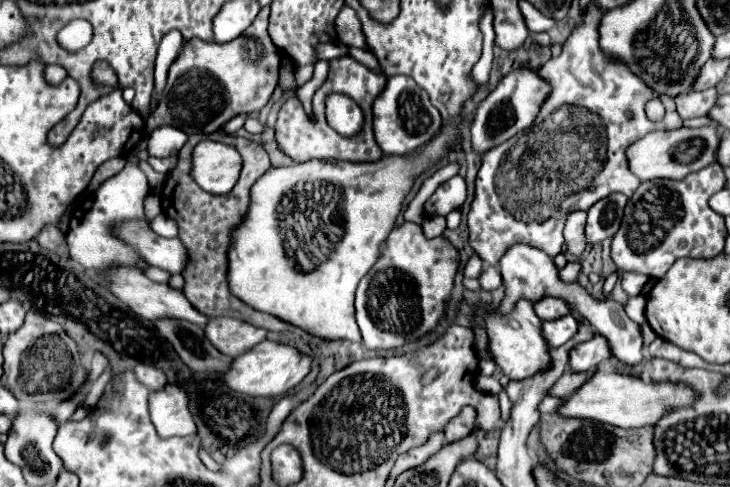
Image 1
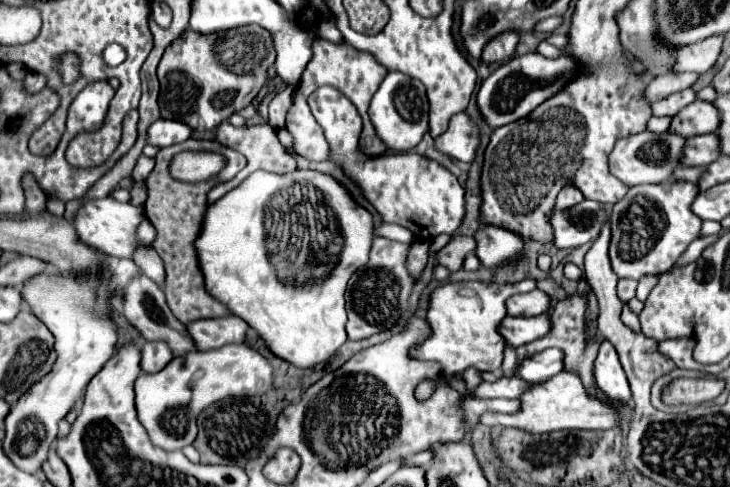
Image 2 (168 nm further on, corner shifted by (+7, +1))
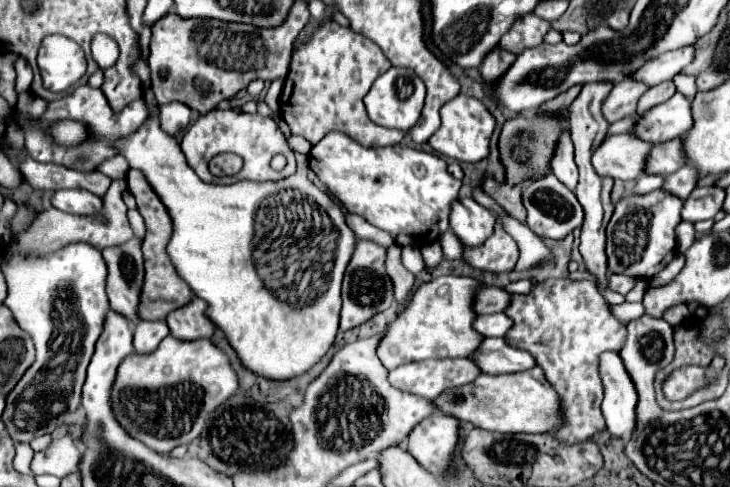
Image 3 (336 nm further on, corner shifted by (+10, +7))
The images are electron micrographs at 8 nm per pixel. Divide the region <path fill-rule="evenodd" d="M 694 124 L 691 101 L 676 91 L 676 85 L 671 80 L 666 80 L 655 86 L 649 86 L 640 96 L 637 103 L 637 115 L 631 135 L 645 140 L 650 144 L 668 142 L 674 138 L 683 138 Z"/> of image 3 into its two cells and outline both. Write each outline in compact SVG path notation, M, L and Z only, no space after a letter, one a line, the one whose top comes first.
M666 80L655 86L649 86L646 92L640 96L637 103L637 113L646 112L646 110L663 104L674 96L676 92L676 85L671 80Z
M676 91L665 103L637 113L630 134L655 145L685 137L692 124L691 101Z

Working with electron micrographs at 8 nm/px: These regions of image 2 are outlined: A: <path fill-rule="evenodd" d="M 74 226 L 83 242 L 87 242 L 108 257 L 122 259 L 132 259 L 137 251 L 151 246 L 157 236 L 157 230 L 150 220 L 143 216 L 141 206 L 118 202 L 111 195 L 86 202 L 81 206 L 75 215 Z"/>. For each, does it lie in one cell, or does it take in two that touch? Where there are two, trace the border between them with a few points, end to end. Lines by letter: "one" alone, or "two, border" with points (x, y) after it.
A: two, border (143, 216), (137, 226), (136, 237), (145, 245)

